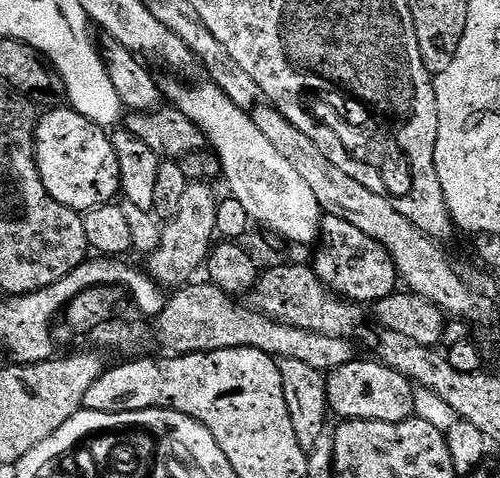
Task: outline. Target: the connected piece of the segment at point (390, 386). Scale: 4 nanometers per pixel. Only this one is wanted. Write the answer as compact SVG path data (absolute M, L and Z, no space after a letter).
M356 360L330 371L327 378L327 404L332 415L339 420L369 420L397 424L415 413L416 387L411 379L401 376L393 368L378 360L362 362Z

